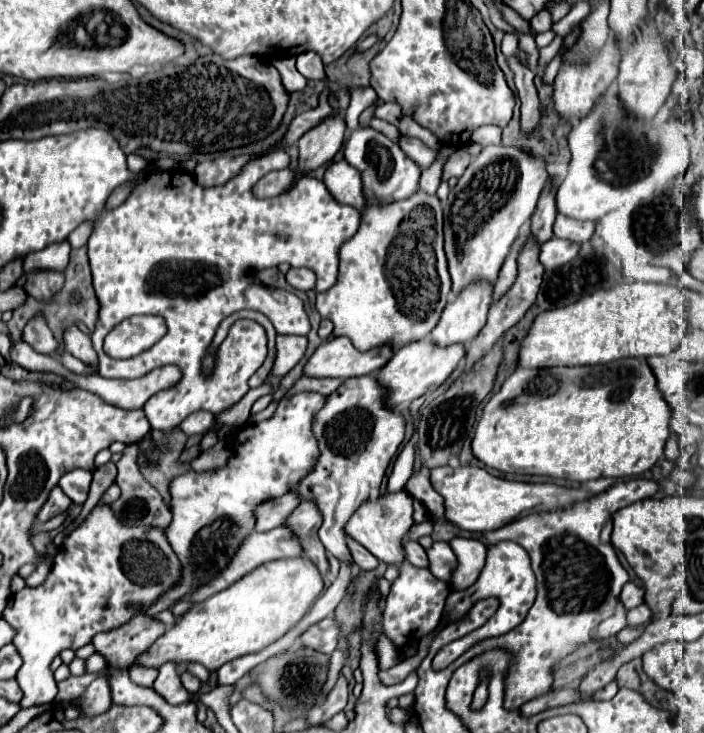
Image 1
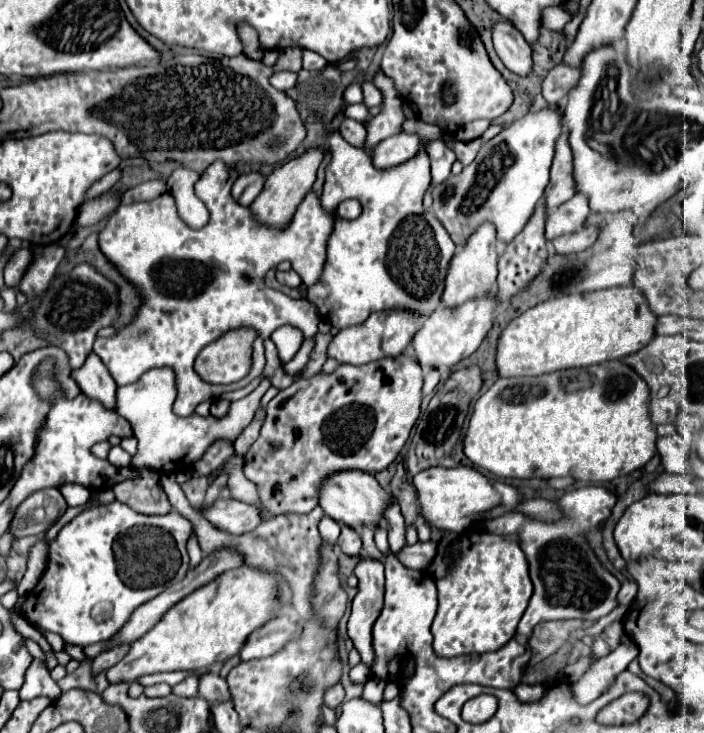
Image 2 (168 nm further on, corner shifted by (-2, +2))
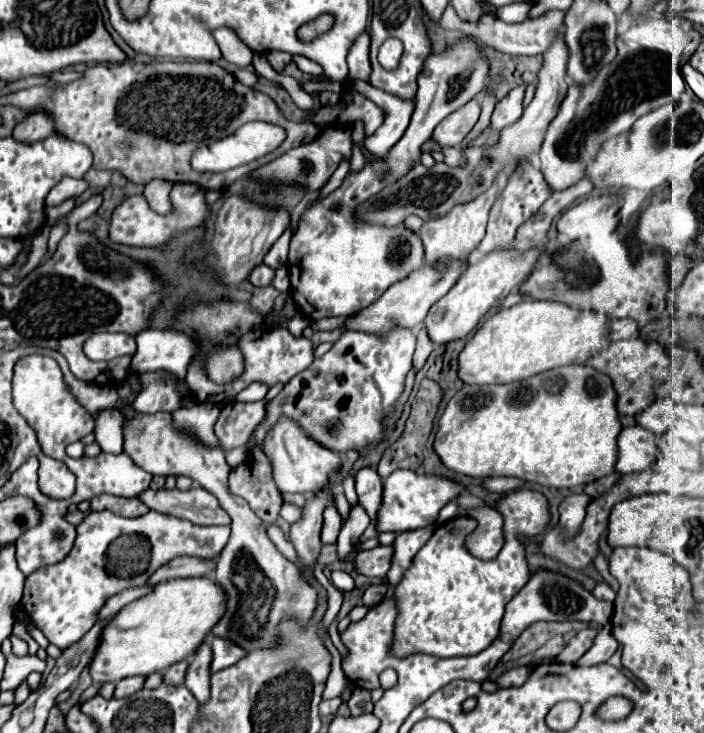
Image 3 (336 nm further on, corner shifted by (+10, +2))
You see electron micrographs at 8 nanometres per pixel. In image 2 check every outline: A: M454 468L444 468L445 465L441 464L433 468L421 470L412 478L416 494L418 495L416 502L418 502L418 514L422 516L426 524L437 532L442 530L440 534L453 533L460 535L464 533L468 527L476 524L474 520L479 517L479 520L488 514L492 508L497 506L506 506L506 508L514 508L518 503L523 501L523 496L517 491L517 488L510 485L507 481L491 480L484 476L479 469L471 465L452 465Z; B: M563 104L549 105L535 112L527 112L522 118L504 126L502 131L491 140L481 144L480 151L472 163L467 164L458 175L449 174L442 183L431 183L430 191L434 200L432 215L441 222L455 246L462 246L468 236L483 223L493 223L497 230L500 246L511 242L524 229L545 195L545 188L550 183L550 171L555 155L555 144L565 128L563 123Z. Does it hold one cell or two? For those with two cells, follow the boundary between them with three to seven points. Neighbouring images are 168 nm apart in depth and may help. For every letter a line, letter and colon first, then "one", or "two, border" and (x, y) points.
A: one
B: one

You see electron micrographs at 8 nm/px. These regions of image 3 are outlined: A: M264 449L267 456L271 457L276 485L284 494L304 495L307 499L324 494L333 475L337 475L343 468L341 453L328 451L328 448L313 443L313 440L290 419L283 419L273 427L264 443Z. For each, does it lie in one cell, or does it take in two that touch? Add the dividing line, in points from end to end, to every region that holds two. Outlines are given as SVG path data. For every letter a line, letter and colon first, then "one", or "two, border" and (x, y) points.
A: one

